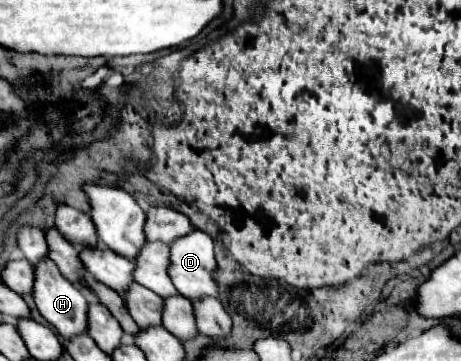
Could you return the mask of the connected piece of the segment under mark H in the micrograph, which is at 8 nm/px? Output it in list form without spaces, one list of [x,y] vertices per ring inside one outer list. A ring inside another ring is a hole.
[[[44,258],[42,262],[34,264],[34,302],[36,302],[38,312],[58,330],[58,334],[64,340],[76,334],[86,334],[88,302],[84,294],[72,282],[66,282],[66,278],[62,278],[58,266],[54,266],[50,258]]]

